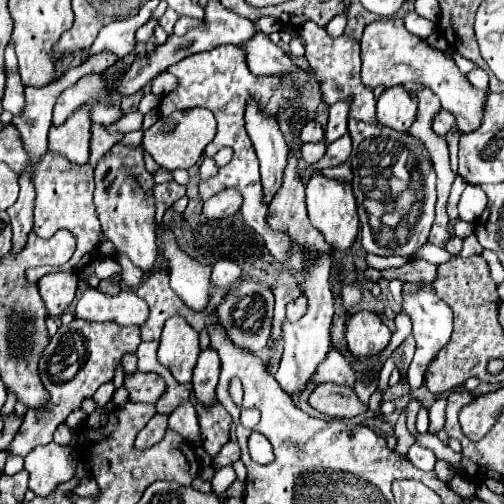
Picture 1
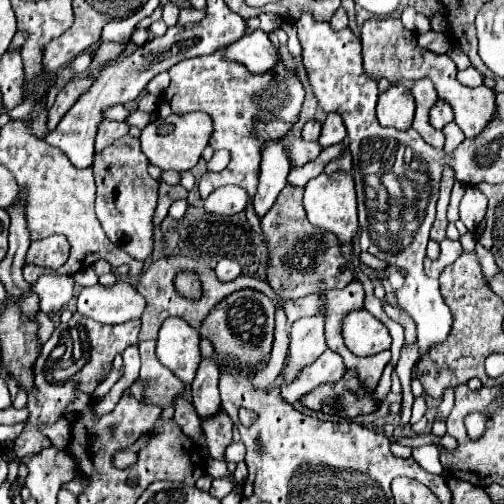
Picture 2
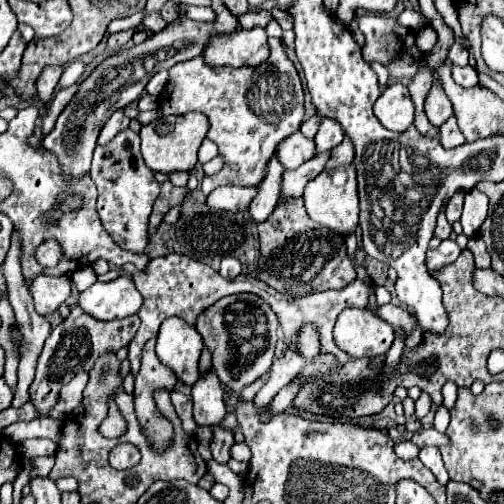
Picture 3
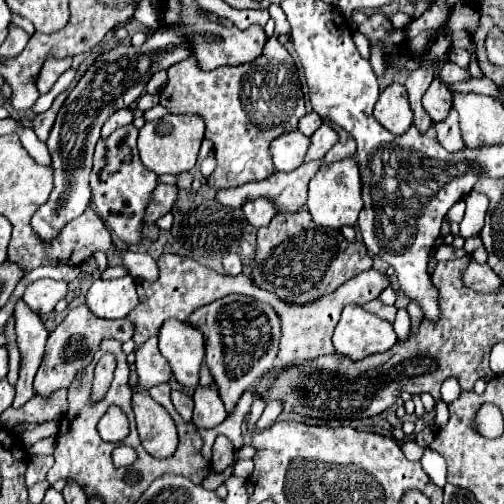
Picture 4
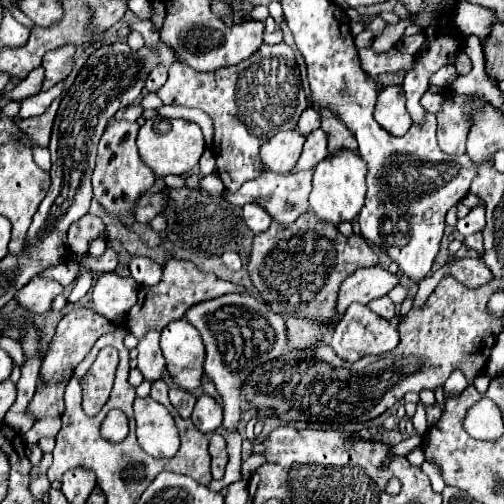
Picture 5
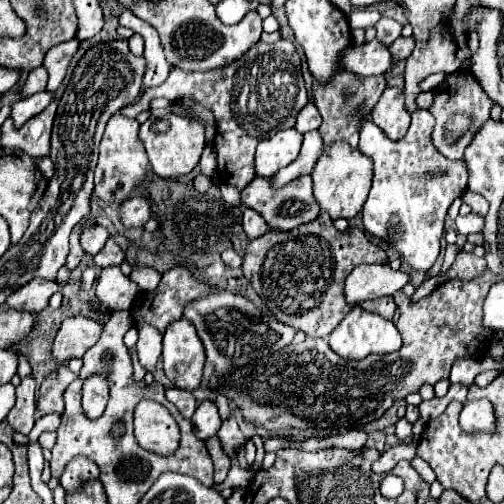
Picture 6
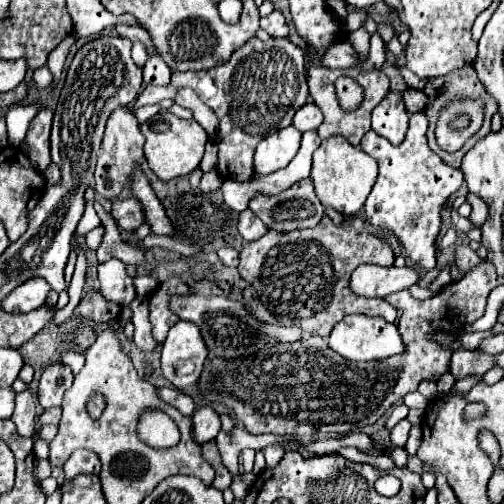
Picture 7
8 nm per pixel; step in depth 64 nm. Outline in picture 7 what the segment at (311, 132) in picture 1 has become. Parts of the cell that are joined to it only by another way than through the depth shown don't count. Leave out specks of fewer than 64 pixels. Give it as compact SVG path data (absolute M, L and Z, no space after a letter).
M306 102L294 116L294 126L300 132L308 132L308 130L316 130L322 124L322 112L314 102Z

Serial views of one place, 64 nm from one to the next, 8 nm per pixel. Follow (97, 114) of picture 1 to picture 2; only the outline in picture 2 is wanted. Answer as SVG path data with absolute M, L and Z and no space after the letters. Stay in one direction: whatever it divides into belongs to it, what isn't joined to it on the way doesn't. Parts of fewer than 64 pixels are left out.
M115 105L104 111L104 120L122 121L129 115L129 111L123 105Z

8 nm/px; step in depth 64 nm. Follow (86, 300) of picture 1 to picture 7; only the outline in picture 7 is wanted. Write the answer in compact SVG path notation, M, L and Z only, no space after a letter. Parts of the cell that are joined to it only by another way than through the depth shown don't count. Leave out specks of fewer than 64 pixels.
M116 258L104 262L98 266L98 282L100 282L100 294L114 304L120 304L122 308L130 306L136 298L136 288L132 278L126 274L124 264Z

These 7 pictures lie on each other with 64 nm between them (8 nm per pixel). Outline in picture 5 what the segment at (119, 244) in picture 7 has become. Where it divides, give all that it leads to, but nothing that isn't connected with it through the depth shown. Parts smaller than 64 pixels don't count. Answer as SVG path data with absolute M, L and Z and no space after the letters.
M106 250L100 258L92 258L92 256L84 256L80 260L80 264L84 266L84 270L90 272L112 272L118 264L118 258L114 254L114 250Z

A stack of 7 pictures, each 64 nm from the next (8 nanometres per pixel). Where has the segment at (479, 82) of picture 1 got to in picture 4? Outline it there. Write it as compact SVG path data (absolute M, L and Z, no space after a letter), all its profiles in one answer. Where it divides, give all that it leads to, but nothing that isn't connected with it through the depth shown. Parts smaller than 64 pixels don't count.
M447 61L446 64L441 68L440 80L447 85L463 80L468 80L470 77L469 70L462 69L455 63Z

